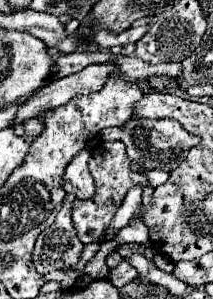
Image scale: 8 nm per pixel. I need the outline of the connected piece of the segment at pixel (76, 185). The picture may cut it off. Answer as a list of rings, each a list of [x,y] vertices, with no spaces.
[[[81,150],[67,166],[63,188],[67,194],[71,192],[75,198],[91,198],[95,194],[95,182],[87,166],[89,156],[89,150]]]

